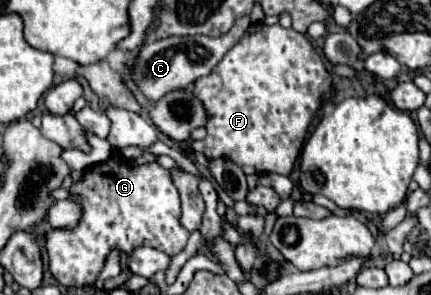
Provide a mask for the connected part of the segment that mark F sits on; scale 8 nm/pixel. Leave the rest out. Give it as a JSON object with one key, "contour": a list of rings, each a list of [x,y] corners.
{"contour":[[[253,23],[243,39],[227,51],[227,55],[213,67],[211,75],[197,79],[193,95],[201,99],[207,111],[207,137],[193,141],[193,151],[205,157],[225,157],[243,167],[245,173],[279,173],[289,175],[301,153],[307,129],[313,115],[321,107],[323,97],[331,89],[331,75],[325,71],[319,53],[313,49],[307,35],[295,29],[283,29],[281,25]]]}

